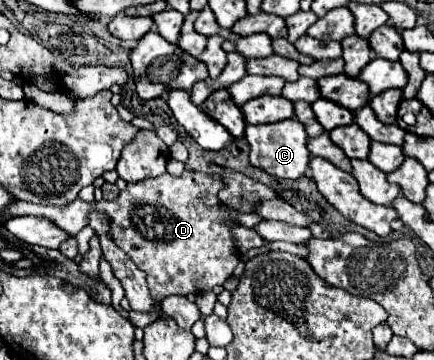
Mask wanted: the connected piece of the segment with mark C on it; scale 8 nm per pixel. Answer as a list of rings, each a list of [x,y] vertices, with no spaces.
[[[296,119],[278,121],[272,125],[246,125],[246,141],[250,145],[250,163],[280,179],[298,179],[304,175],[310,163],[310,151],[306,151],[306,131]]]

